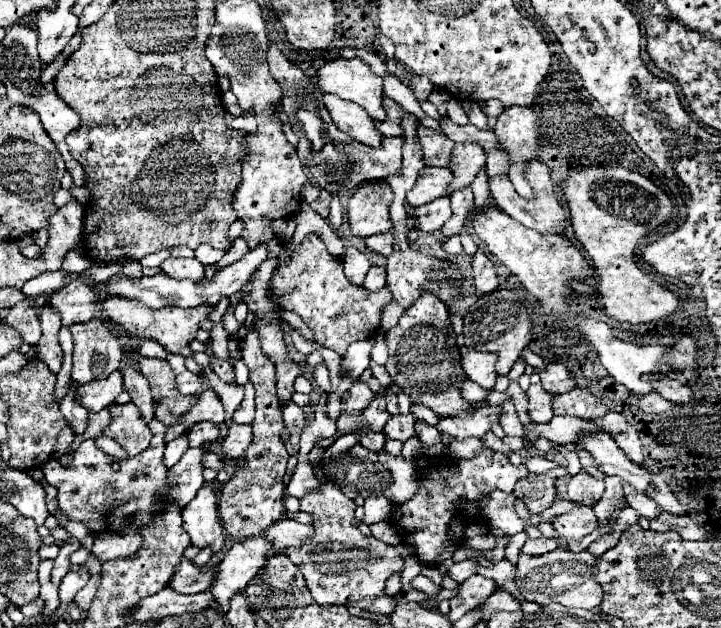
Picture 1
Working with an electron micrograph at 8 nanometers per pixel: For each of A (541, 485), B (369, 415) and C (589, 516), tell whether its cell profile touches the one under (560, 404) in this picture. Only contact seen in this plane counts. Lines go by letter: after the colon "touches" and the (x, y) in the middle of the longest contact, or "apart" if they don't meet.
A: apart
B: apart
C: apart

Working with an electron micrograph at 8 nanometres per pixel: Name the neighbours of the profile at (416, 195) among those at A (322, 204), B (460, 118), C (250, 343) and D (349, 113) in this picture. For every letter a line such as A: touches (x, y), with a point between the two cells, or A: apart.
A: apart
B: apart
C: apart
D: apart

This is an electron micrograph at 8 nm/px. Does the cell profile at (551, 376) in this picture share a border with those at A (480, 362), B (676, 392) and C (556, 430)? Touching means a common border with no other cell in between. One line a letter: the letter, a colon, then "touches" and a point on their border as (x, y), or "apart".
A: apart
B: apart
C: apart

